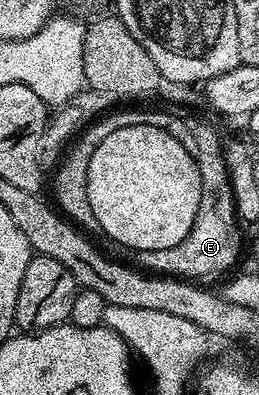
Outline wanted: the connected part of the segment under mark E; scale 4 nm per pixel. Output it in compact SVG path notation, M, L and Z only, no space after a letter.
M198 168L201 177L201 201L194 218L193 230L175 246L162 250L141 251L137 254L138 265L150 273L160 276L174 276L189 280L203 280L229 269L237 258L239 242L237 240L237 213L235 195L229 194L229 206L221 206L217 188L207 188L207 168Z

